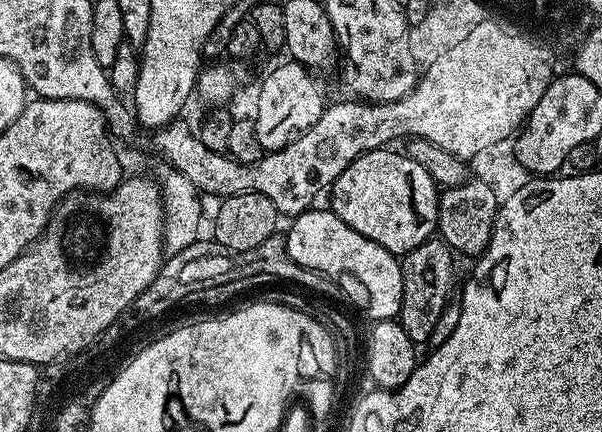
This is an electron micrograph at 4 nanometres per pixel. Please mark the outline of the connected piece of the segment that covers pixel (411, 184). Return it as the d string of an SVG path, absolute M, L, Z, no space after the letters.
M383 147L373 149L364 155L360 155L334 180L334 184L328 190L329 208L352 231L360 231L372 243L380 243L389 253L395 255L405 255L412 252L420 243L431 240L435 236L438 224L438 199L440 196L439 186L434 184L432 175L420 167L411 157L406 156L405 152L398 151L393 153L393 148Z

